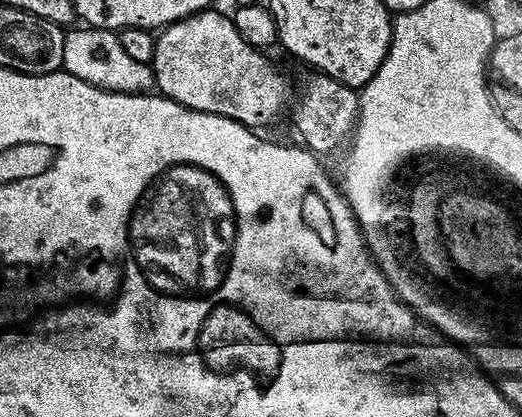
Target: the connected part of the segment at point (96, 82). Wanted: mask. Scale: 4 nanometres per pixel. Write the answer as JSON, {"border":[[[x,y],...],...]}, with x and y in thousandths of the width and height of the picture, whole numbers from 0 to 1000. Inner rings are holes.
{"border":[[[134,67],[126,72],[123,144],[119,146],[119,165],[126,175],[146,182],[178,206],[190,206],[195,216],[220,216],[232,225],[276,225],[297,213],[293,156],[268,153],[268,144],[253,144],[253,134],[243,134],[238,115],[230,115],[230,96],[220,74],[182,72],[178,67],[149,70]]]}

